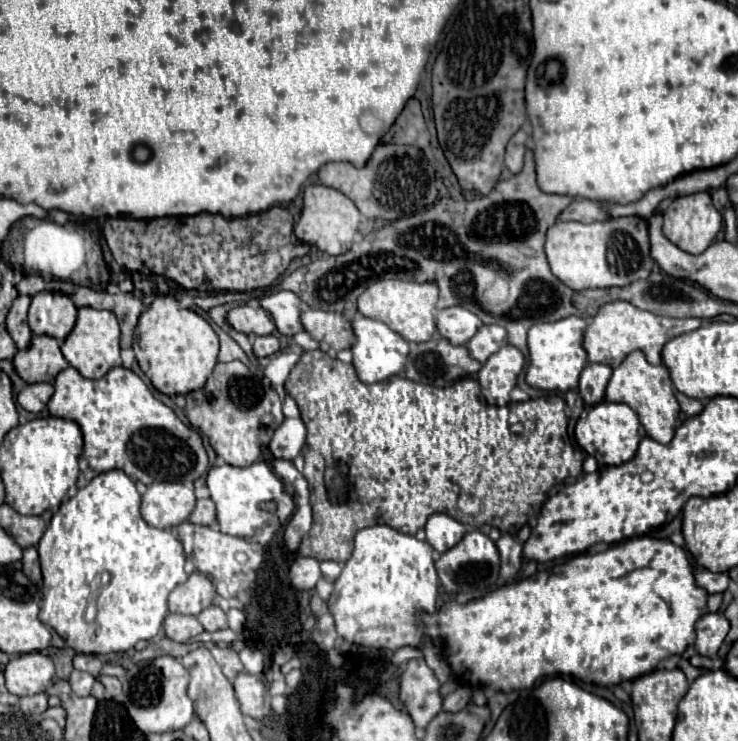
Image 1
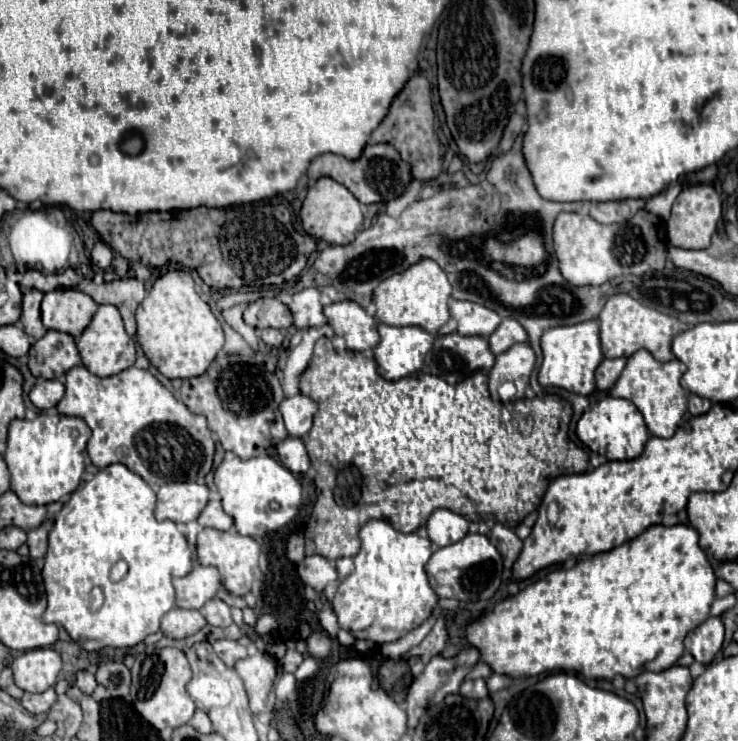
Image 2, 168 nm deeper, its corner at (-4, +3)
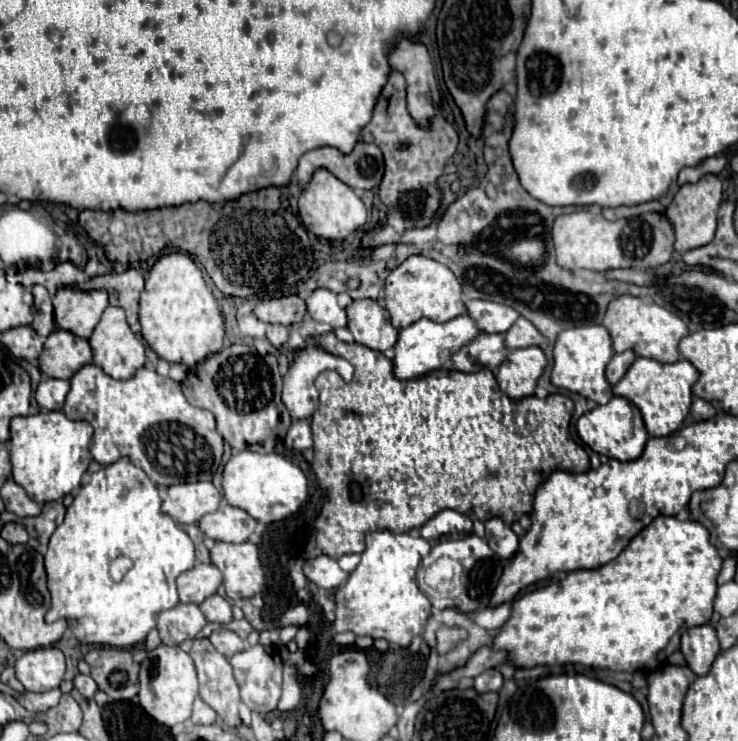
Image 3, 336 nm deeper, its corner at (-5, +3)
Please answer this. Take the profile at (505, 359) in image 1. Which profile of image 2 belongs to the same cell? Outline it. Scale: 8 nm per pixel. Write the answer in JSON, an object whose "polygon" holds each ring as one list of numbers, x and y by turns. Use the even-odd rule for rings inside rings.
{"polygon":[[514,344,510,350,496,356,496,364,490,370,490,394,498,400,498,386,502,382,514,382,518,392,516,398,524,398,524,390,530,384,536,354,528,344]]}

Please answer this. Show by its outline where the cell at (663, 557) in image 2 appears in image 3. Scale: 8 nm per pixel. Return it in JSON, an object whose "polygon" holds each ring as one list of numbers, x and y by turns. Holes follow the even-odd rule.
{"polygon":[[657,516,609,564,593,570,573,570,567,578,517,598,511,604,509,620,495,634,491,648,507,652,507,664,515,668,579,664,613,672,651,672,679,648,679,636,685,630,709,622,721,562,719,552,709,542,707,528,699,522]]}

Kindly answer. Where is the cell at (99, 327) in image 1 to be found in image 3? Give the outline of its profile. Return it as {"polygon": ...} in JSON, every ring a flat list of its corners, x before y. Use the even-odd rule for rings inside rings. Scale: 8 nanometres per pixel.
{"polygon":[[107,306,99,324,95,326,91,338,89,338,91,350,93,350,93,364,99,366,107,376,111,378,131,378,135,370,143,368,145,364,145,346,137,340,137,336,131,332,125,312,115,306]]}

